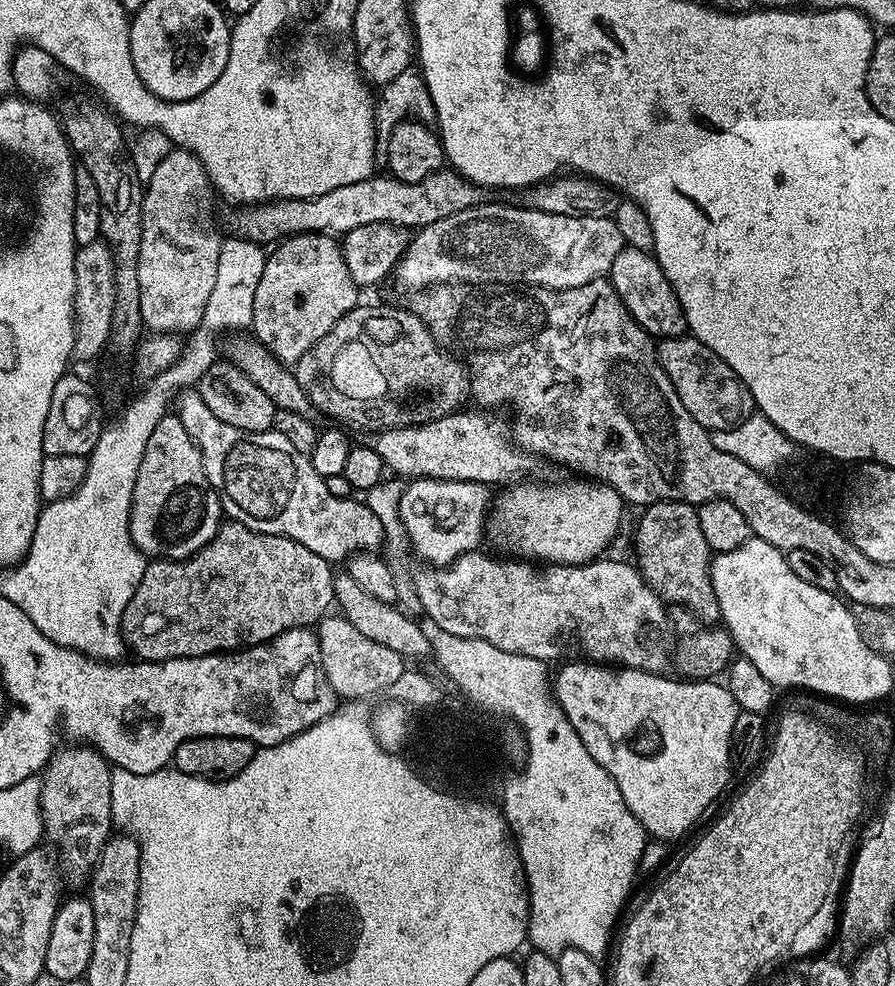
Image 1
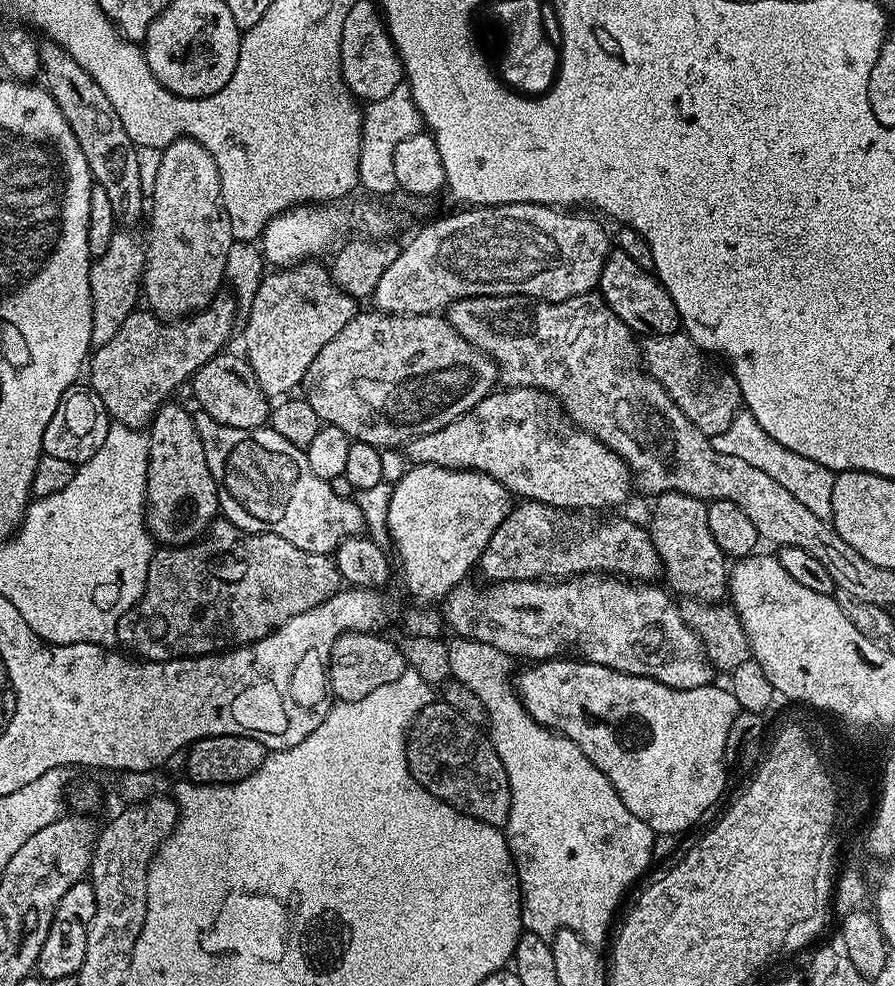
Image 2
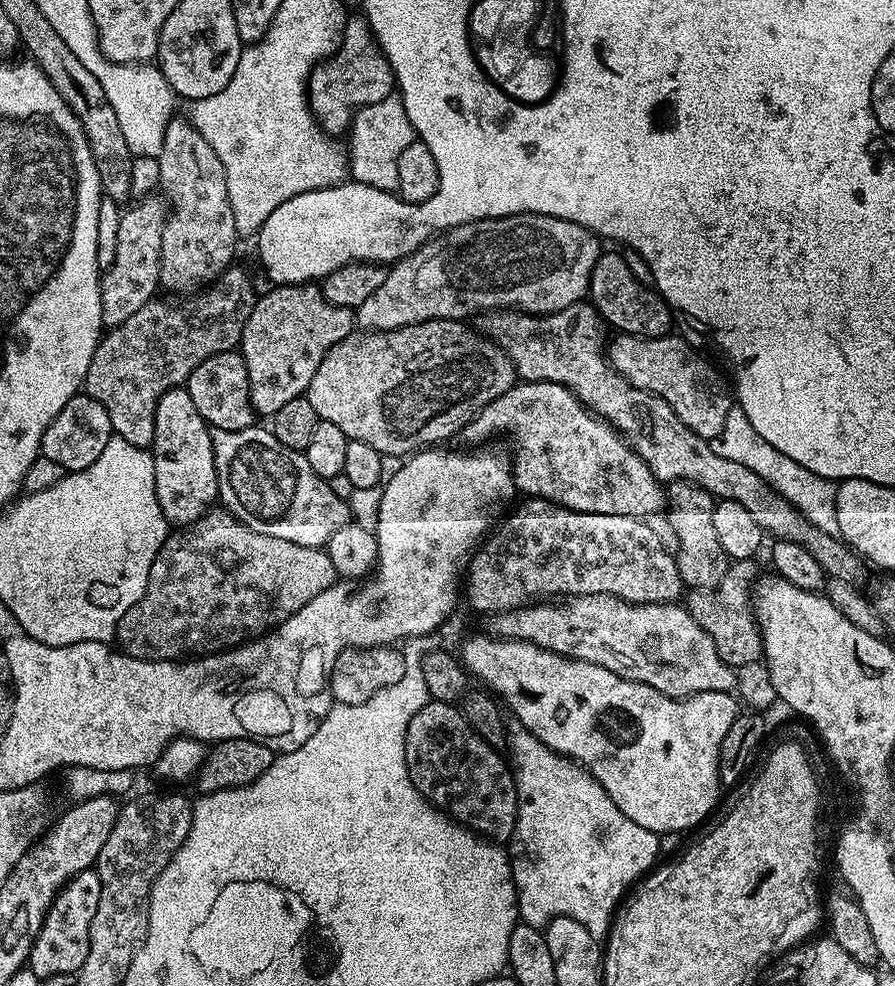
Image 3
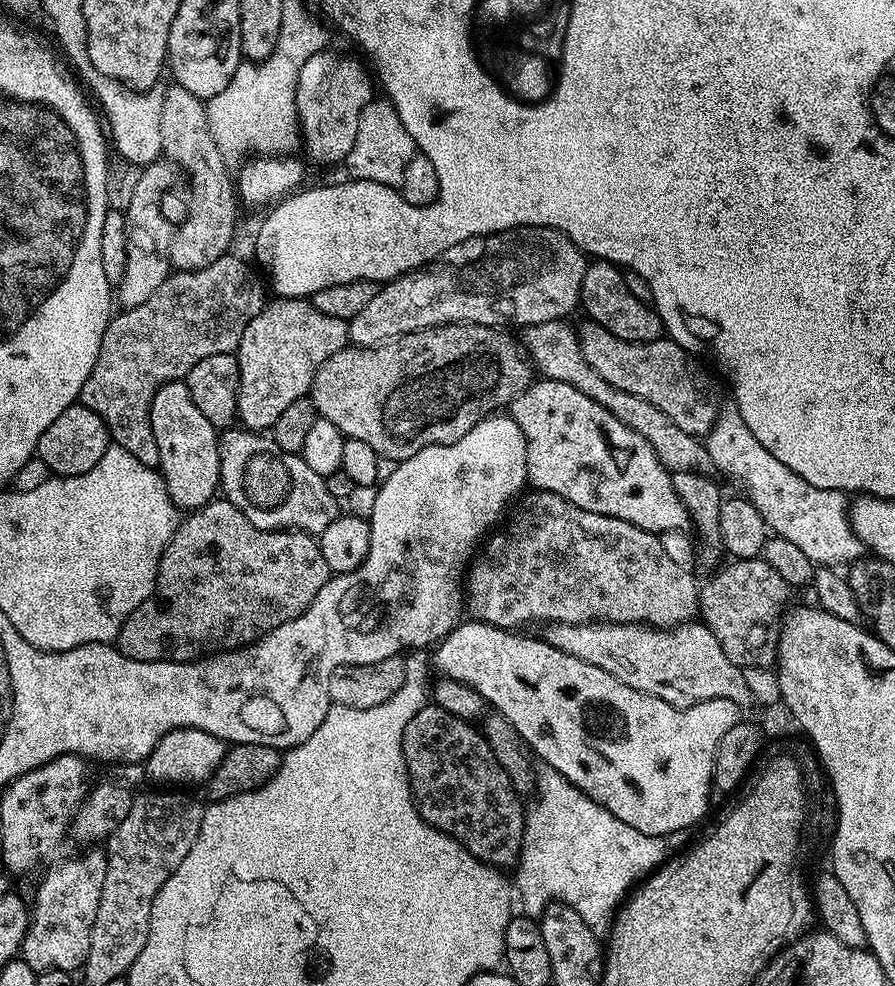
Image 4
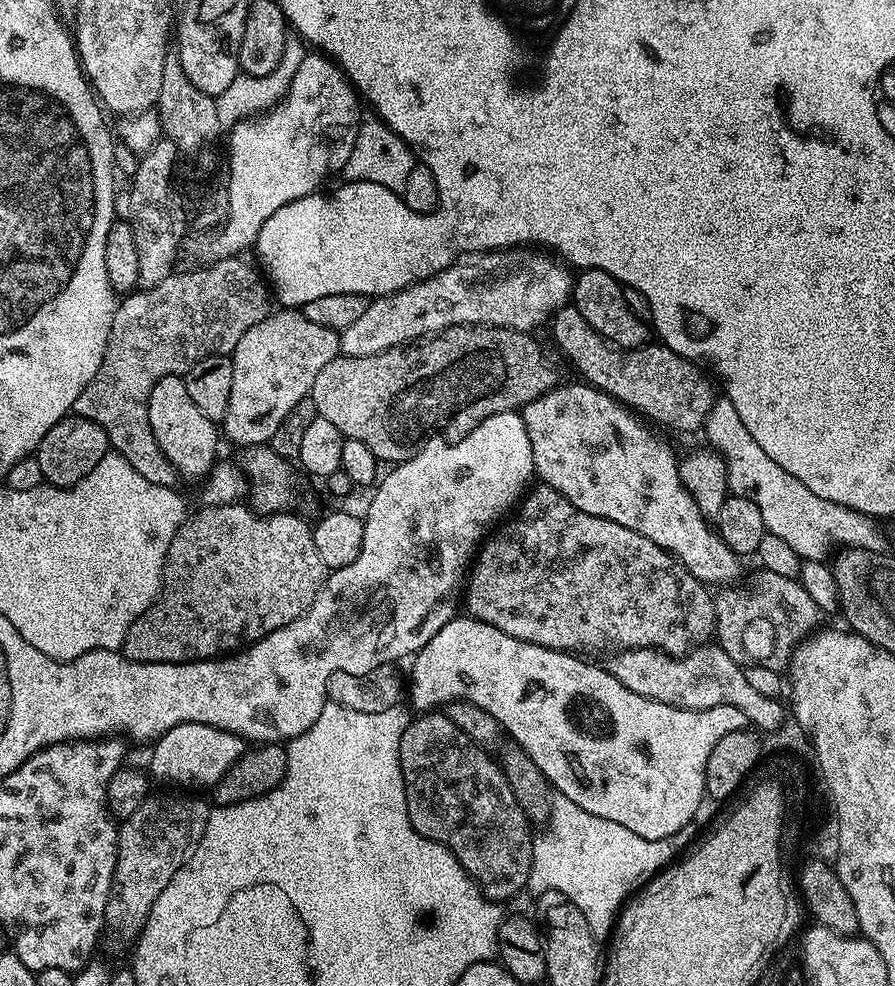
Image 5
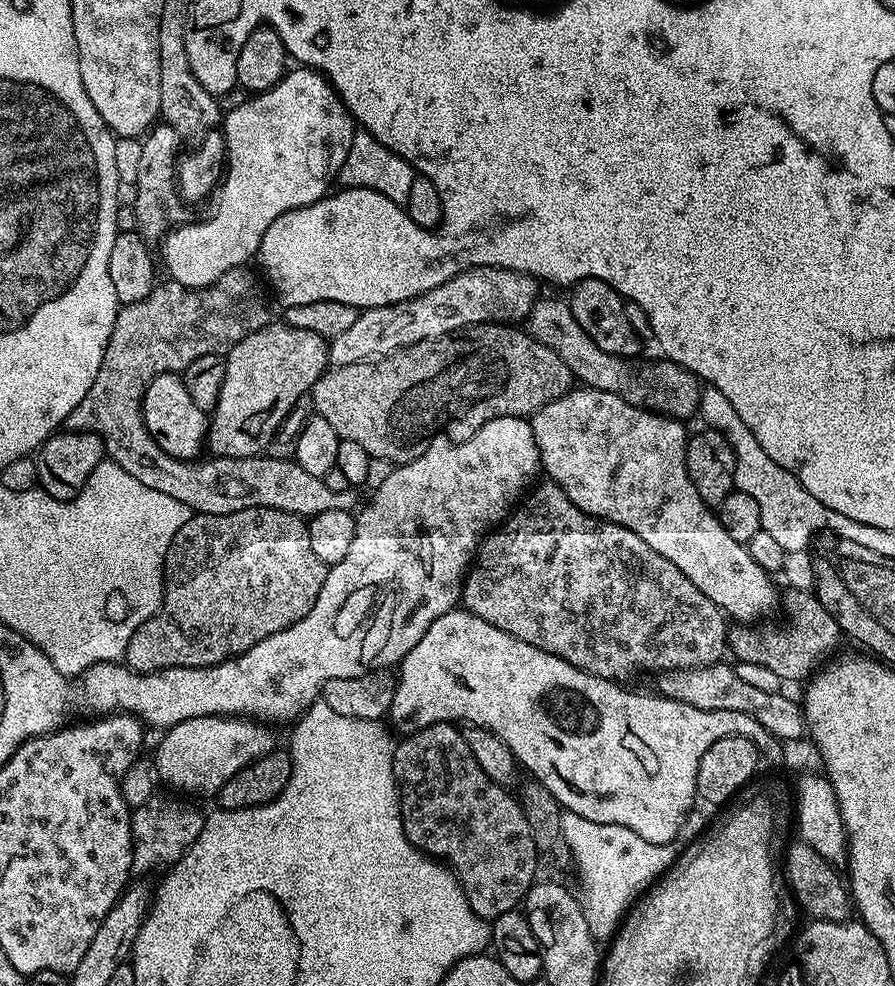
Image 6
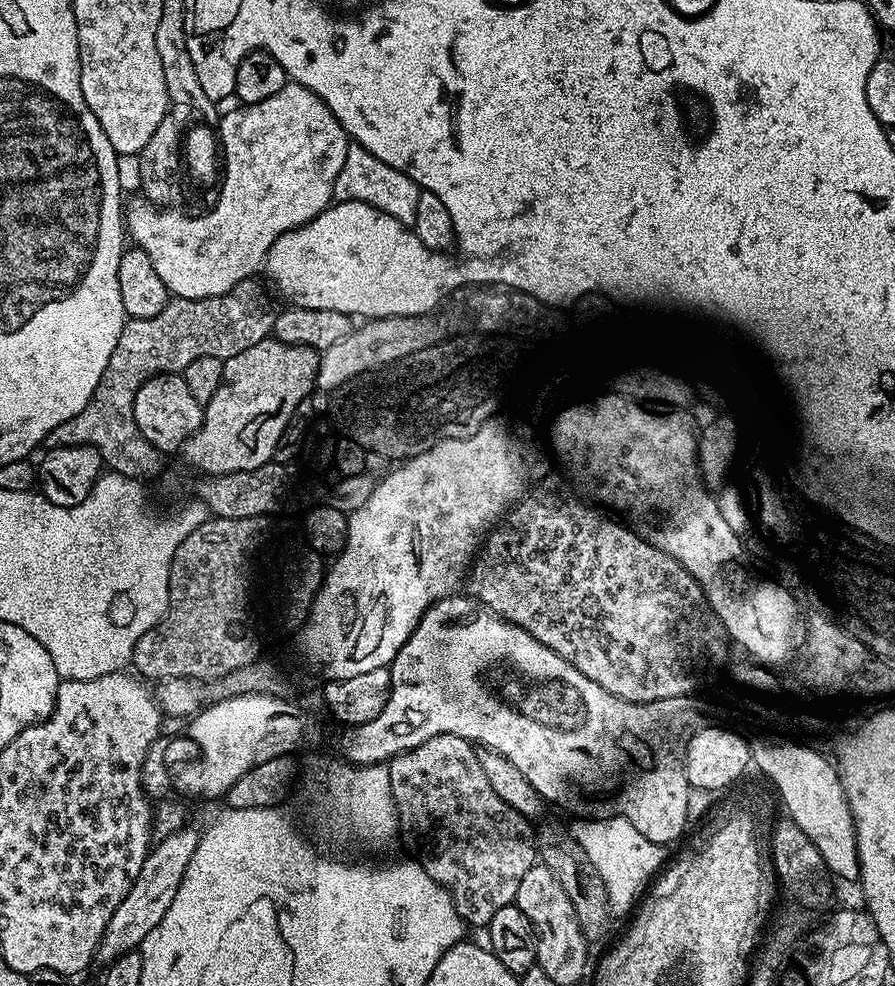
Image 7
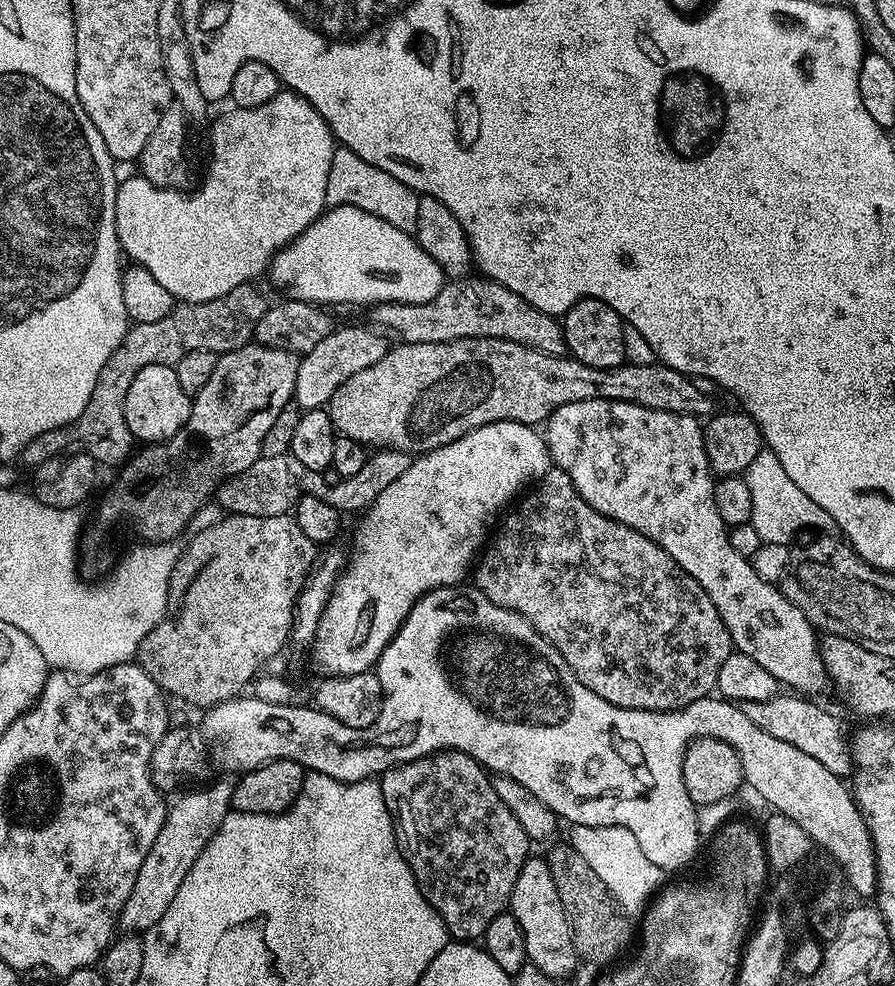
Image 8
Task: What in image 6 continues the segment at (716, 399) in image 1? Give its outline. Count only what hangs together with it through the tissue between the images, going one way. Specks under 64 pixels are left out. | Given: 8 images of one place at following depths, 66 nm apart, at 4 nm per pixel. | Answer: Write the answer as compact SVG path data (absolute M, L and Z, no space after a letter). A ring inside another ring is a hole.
M552 296L546 297L545 300L544 297L537 299L535 306L526 317L526 328L538 342L554 350L554 353L566 362L566 366L581 385L618 394L618 398L634 406L645 407L650 412L671 416L673 420L681 422L687 421L687 416L695 417L699 413L702 384L693 372L688 372L667 358L659 358L660 360L651 364L648 360L615 356L606 354L606 350L598 350L598 346L590 342L586 330L578 326L567 299L555 300Z

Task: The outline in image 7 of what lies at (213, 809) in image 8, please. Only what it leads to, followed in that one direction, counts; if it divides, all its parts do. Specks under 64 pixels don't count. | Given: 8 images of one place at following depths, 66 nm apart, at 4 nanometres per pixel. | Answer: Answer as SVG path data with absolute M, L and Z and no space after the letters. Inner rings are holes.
M185 826L168 836L157 839L149 847L148 857L142 862L142 870L138 870L138 878L132 880L130 890L126 890L126 898L122 898L122 902L118 902L118 910L114 910L114 914L110 914L110 922L106 922L106 930L102 934L100 944L96 947L95 955L97 961L101 960L101 965L110 965L122 954L139 949L146 934L150 934L150 930L154 930L154 926L158 926L158 922L162 922L162 914L166 914L166 910L170 910L170 902L174 902L174 894L178 890L182 874L186 872L186 866L190 866L190 858L198 846L200 833L199 827Z

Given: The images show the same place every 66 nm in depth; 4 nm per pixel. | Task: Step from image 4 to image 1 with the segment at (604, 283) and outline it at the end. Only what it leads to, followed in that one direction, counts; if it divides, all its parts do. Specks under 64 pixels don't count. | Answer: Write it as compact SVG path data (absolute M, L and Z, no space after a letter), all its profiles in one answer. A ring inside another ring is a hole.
M625 246L618 258L614 258L610 279L618 298L622 298L626 310L630 310L634 322L638 322L638 326L642 326L642 330L646 330L649 336L675 340L677 336L688 332L682 302L678 302L674 286L670 286L662 266L652 252L642 252Z

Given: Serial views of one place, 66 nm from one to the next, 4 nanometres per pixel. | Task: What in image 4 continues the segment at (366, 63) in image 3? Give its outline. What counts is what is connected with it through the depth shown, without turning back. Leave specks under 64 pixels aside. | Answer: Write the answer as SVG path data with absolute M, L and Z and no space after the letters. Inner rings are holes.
M325 50L309 58L298 74L296 87L296 118L300 121L302 148L320 164L347 161L350 146L354 146L354 134L360 132L358 114L374 99L374 80L365 65L359 59L351 60L332 51Z

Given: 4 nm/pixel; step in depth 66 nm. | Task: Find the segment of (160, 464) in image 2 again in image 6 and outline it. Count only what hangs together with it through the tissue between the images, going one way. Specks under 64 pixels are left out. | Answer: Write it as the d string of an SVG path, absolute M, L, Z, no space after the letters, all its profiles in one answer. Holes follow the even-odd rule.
M167 372L154 378L154 382L150 382L144 394L142 409L144 425L150 438L154 438L154 442L158 442L158 446L162 446L166 454L189 462L195 461L201 455L199 452L200 448L202 452L206 444L209 421L203 410L194 406L194 398L190 398L190 390L186 390L183 379L177 373Z

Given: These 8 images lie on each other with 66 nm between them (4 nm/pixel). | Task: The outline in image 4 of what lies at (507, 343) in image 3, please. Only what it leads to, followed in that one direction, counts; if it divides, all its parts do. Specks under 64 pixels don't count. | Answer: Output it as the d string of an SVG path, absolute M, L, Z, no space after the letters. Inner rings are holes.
M542 322L523 329L522 335L526 355L532 361L533 369L543 379L566 382L582 390L582 394L594 398L594 402L606 406L606 410L610 410L614 418L618 418L623 424L630 426L630 430L634 430L639 436L646 438L646 442L650 442L650 446L669 472L699 472L709 463L705 445L697 437L686 434L686 430L678 430L678 426L674 426L674 422L670 422L670 418L666 418L666 414L662 414L658 406L650 406L650 402L634 394L626 394L610 386L610 382L603 380L598 374L594 374L590 362L582 358L577 329L571 328L568 322Z

